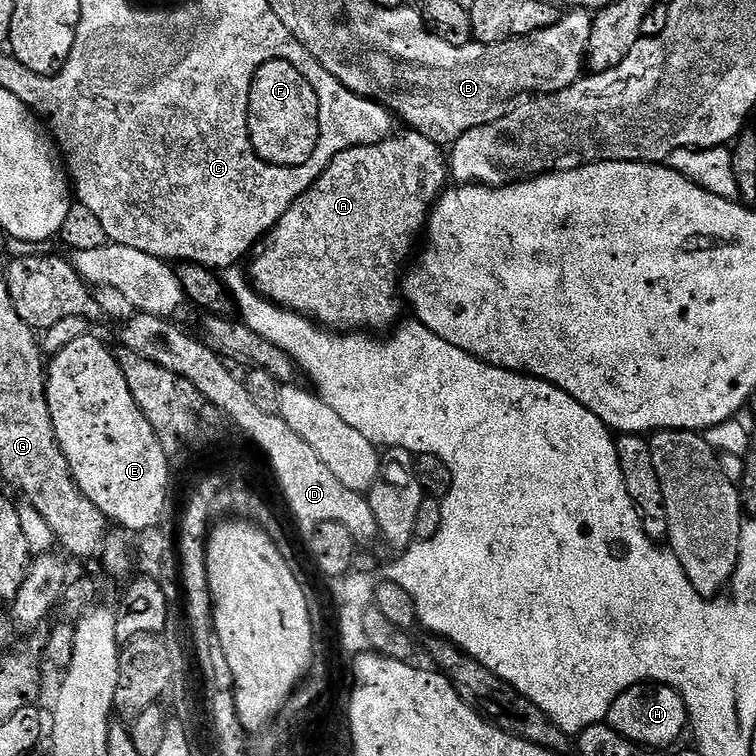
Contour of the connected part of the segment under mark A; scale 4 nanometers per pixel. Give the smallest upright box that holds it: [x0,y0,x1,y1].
[250,130,450,334]

